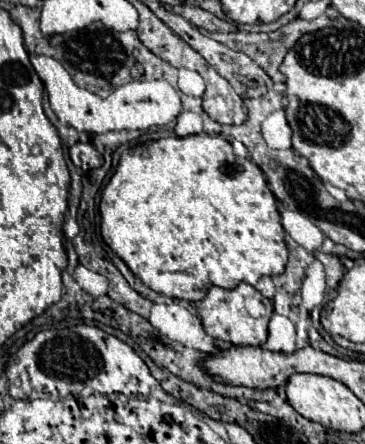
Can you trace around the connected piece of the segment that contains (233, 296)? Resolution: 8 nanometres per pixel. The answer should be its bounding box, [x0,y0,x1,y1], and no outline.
[198,284,272,346]

